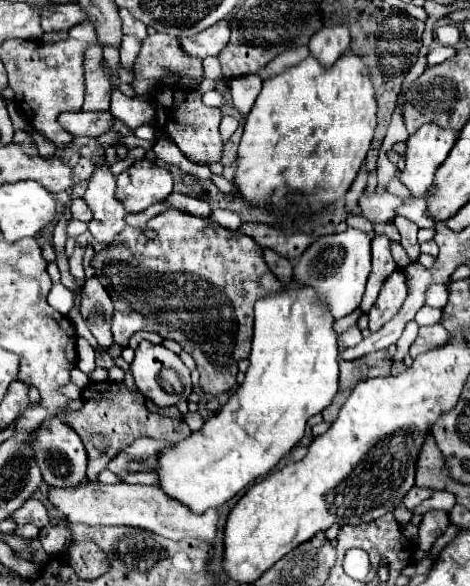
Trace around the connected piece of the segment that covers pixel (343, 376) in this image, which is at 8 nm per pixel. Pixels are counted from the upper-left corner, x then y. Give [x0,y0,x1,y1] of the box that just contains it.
[323,351,391,421]

